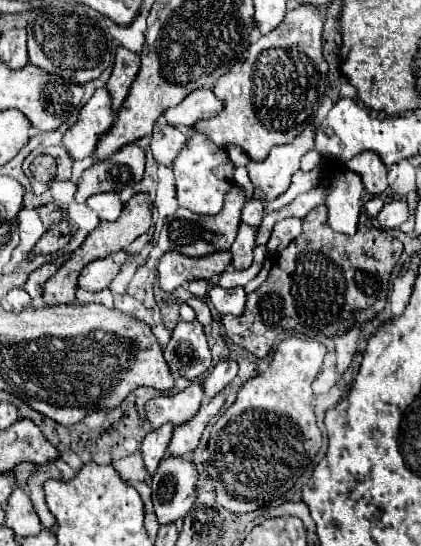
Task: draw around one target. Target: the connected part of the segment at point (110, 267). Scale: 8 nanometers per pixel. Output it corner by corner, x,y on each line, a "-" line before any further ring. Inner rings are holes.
120,254
90,262
80,274
78,288
86,290
86,292
100,292
100,290
108,288
108,284
120,272
120,266
122,266
122,256

